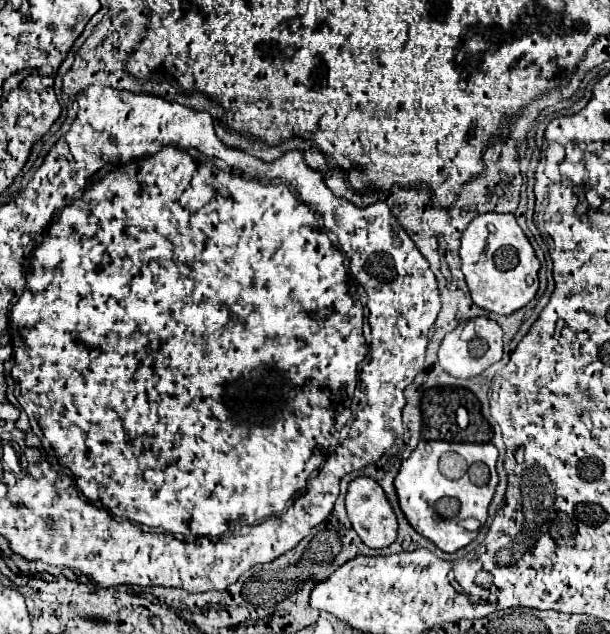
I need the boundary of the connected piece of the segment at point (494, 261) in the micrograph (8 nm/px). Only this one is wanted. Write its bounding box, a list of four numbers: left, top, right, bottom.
[461,213,539,315]

